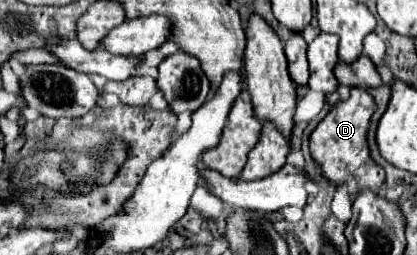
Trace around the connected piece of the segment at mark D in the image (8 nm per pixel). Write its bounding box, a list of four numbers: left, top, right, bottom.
[310,87,384,195]

